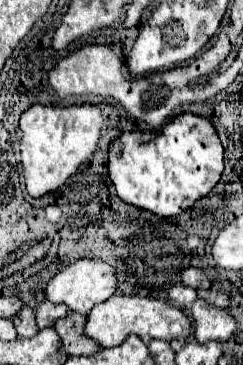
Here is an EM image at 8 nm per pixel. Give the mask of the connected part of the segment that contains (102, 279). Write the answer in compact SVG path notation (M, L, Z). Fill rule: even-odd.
M78 259L50 279L50 283L46 287L46 297L52 303L64 303L64 305L68 305L70 311L86 315L86 313L90 313L90 309L94 305L108 301L116 293L116 289L118 289L118 281L116 281L114 267L110 267L108 263L102 263L102 261Z

